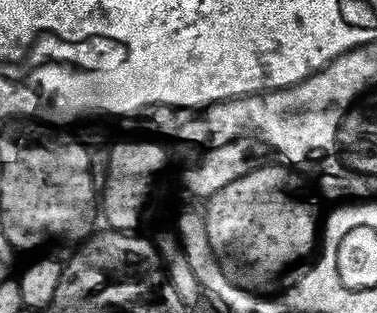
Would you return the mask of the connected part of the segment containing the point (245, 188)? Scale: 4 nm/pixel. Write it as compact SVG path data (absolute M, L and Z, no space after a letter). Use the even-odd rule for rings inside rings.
M268 164L237 178L235 182L227 182L223 190L208 198L210 204L204 221L210 243L220 255L225 269L251 291L276 285L277 274L284 273L301 258L309 259L316 250L314 214L304 203L282 191L286 174L283 167Z

